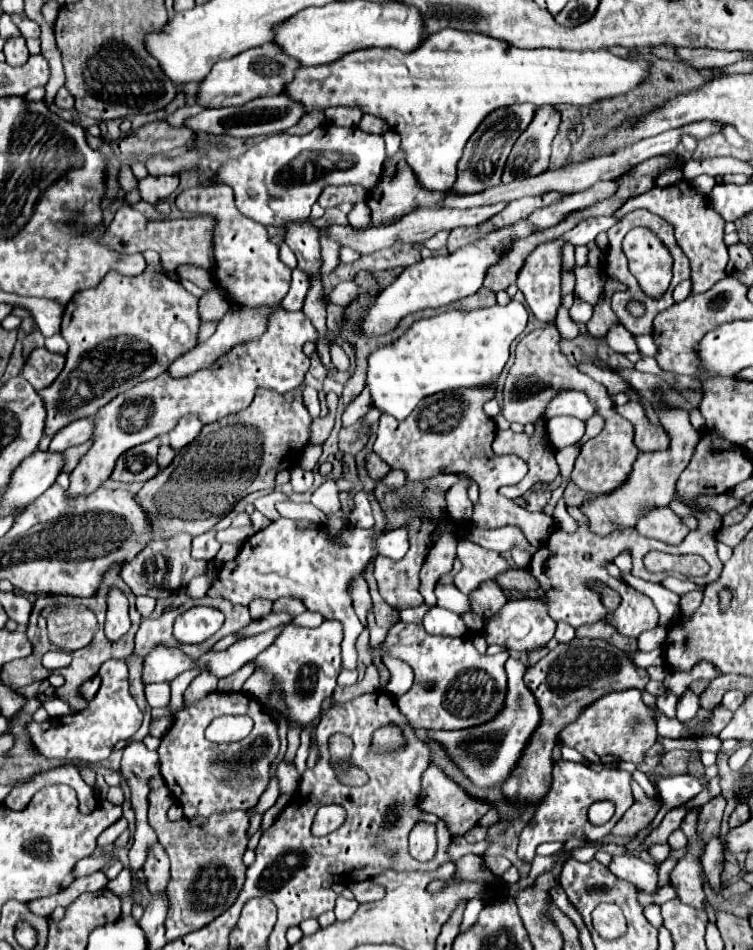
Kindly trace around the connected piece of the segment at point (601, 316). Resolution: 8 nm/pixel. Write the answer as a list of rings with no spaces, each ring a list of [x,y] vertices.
[[[608,279],[604,286],[604,291],[600,296],[597,305],[594,307],[594,317],[586,323],[588,327],[588,333],[600,341],[606,341],[606,335],[608,331],[614,327],[614,325],[620,325],[618,317],[614,315],[611,309],[610,295],[613,295],[614,291],[622,291],[621,283],[618,281]]]

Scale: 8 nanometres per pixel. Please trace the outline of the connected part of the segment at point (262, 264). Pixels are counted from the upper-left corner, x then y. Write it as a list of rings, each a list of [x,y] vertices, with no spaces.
[[[224,183],[212,187],[192,187],[178,195],[176,207],[182,213],[202,213],[218,219],[214,235],[214,255],[216,255],[214,281],[230,293],[234,303],[246,307],[270,305],[276,309],[278,303],[288,293],[292,269],[278,259],[278,245],[270,243],[266,227],[254,223],[252,219],[246,219],[234,207],[234,191],[230,191],[230,187],[226,187]]]

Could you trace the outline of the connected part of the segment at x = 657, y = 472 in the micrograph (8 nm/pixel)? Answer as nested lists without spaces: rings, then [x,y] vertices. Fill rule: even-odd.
[[[654,389],[654,411],[656,411],[658,419],[662,421],[662,425],[666,425],[670,439],[672,439],[672,447],[666,451],[642,453],[634,463],[630,479],[622,487],[618,487],[614,493],[606,495],[606,497],[594,497],[594,501],[582,505],[584,513],[590,519],[592,531],[598,535],[608,535],[616,527],[634,527],[638,521],[638,515],[642,511],[646,511],[648,507],[666,507],[672,499],[676,499],[676,493],[674,493],[676,481],[678,481],[680,473],[684,471],[684,467],[692,459],[694,445],[698,443],[700,431],[696,431],[690,425],[686,409],[666,405],[660,389]]]

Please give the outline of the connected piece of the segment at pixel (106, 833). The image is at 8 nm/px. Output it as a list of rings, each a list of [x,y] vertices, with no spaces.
[[[121,817],[116,823],[104,830],[97,839],[97,846],[106,847],[112,845],[114,841],[128,828],[127,820]]]

